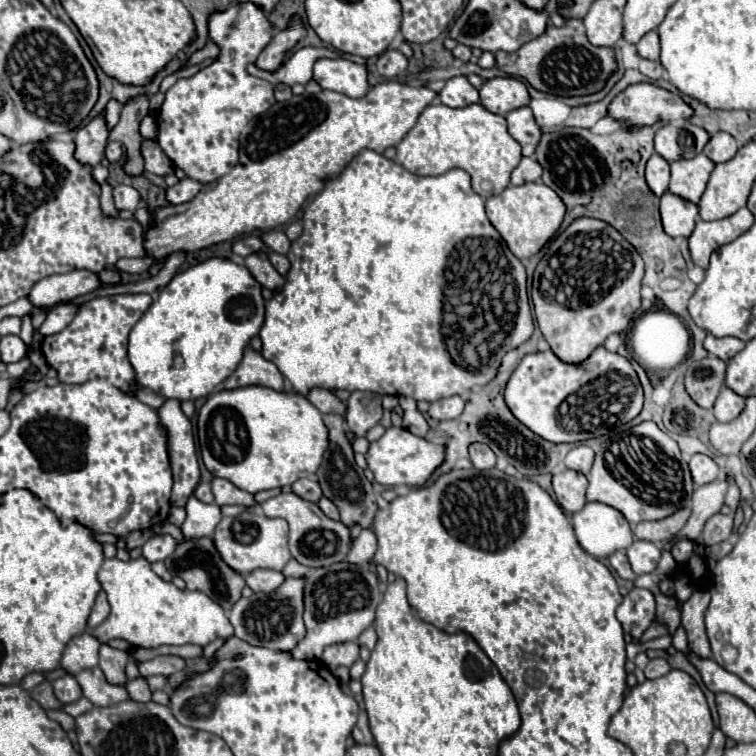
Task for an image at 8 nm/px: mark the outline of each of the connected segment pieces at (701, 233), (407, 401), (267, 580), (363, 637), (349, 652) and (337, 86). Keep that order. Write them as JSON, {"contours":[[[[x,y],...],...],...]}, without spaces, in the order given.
{"contours":[[[[740,208],[728,218],[714,220],[714,222],[704,222],[698,220],[694,232],[688,238],[688,248],[692,262],[700,268],[708,268],[708,258],[710,254],[722,246],[738,238],[742,232],[746,232],[754,224],[754,216],[748,208]]],[[[400,396],[400,406],[404,408],[404,428],[410,430],[412,434],[426,436],[428,430],[430,430],[430,426],[428,426],[428,422],[424,420],[424,416],[418,412],[416,402],[414,402],[412,398]]],[[[258,568],[258,570],[250,572],[250,574],[246,574],[244,580],[252,588],[252,592],[270,594],[284,582],[284,576],[282,576],[282,572],[276,572],[276,570],[262,570],[262,568]]],[[[374,628],[364,630],[360,634],[360,638],[358,638],[358,644],[360,644],[360,658],[366,662],[370,658],[370,652],[372,652],[374,644],[376,644],[376,632],[374,632]]],[[[342,642],[342,644],[332,644],[324,648],[322,662],[330,668],[336,670],[338,666],[352,666],[358,660],[358,644],[356,642]]],[[[344,58],[316,60],[314,80],[326,90],[334,90],[334,92],[346,94],[350,98],[362,98],[362,96],[366,96],[366,92],[370,88],[366,64],[356,64],[356,62],[344,60]]]]}

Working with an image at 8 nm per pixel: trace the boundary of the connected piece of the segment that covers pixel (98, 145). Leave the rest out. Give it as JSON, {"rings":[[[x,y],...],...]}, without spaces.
{"rings":[[[104,112],[102,116],[96,116],[86,126],[82,126],[76,132],[74,142],[76,142],[76,160],[90,166],[100,164],[104,148],[108,144],[108,124]]]}

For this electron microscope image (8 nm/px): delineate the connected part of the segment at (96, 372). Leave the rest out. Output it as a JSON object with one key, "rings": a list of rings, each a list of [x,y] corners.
{"rings":[[[118,294],[84,302],[74,320],[62,332],[46,336],[40,342],[40,350],[48,366],[58,372],[58,380],[64,384],[84,384],[88,380],[102,378],[114,388],[132,396],[138,390],[138,384],[126,352],[128,334],[150,304],[150,294]]]}

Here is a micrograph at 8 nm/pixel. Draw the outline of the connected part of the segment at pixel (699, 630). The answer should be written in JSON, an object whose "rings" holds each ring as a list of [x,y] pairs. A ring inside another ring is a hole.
{"rings":[[[694,590],[694,594],[680,606],[682,626],[688,634],[690,648],[702,658],[712,658],[712,650],[708,644],[706,628],[704,628],[704,612],[706,612],[708,604],[710,604],[710,592]]]}

